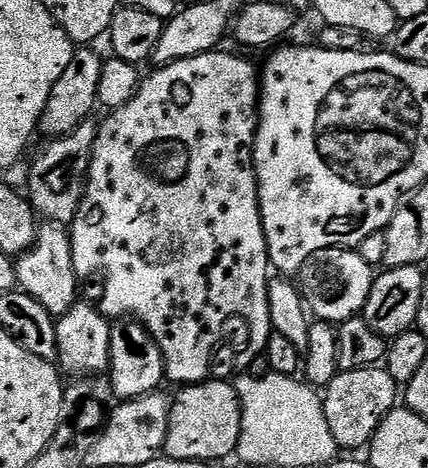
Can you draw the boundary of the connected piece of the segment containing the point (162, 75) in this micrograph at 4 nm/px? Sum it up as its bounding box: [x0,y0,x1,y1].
[68,49,272,385]

